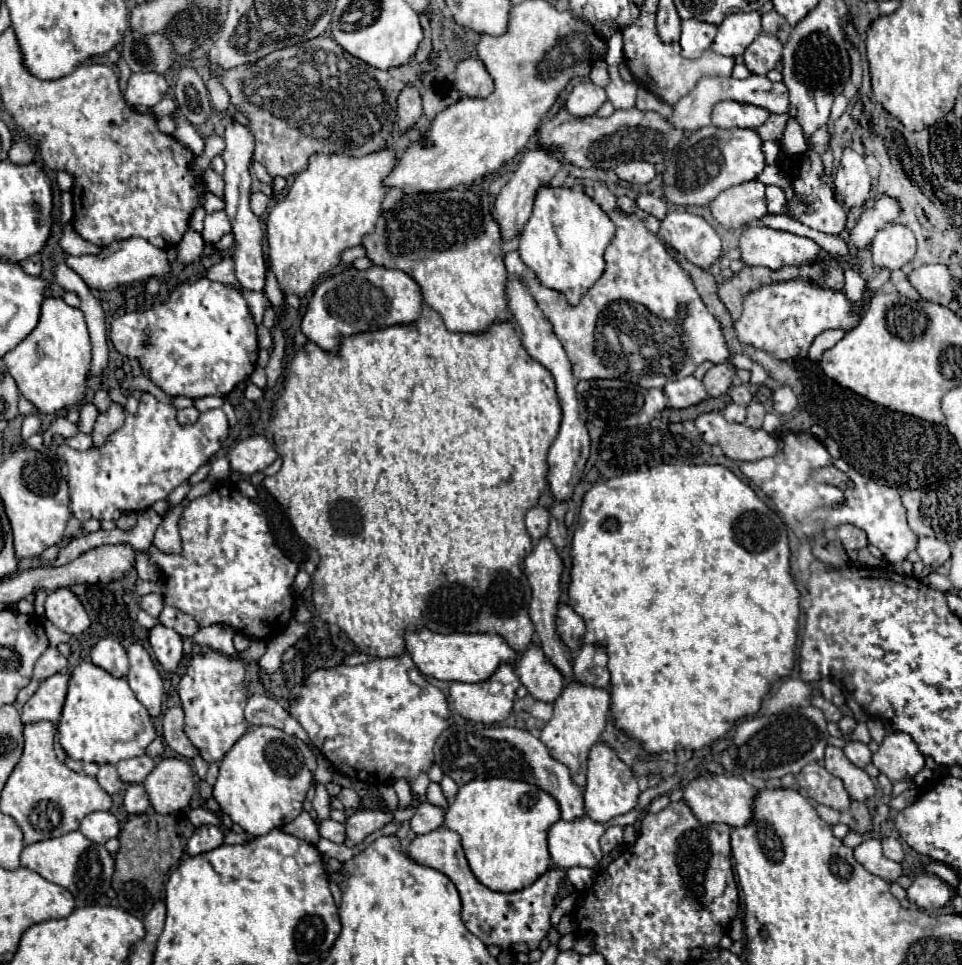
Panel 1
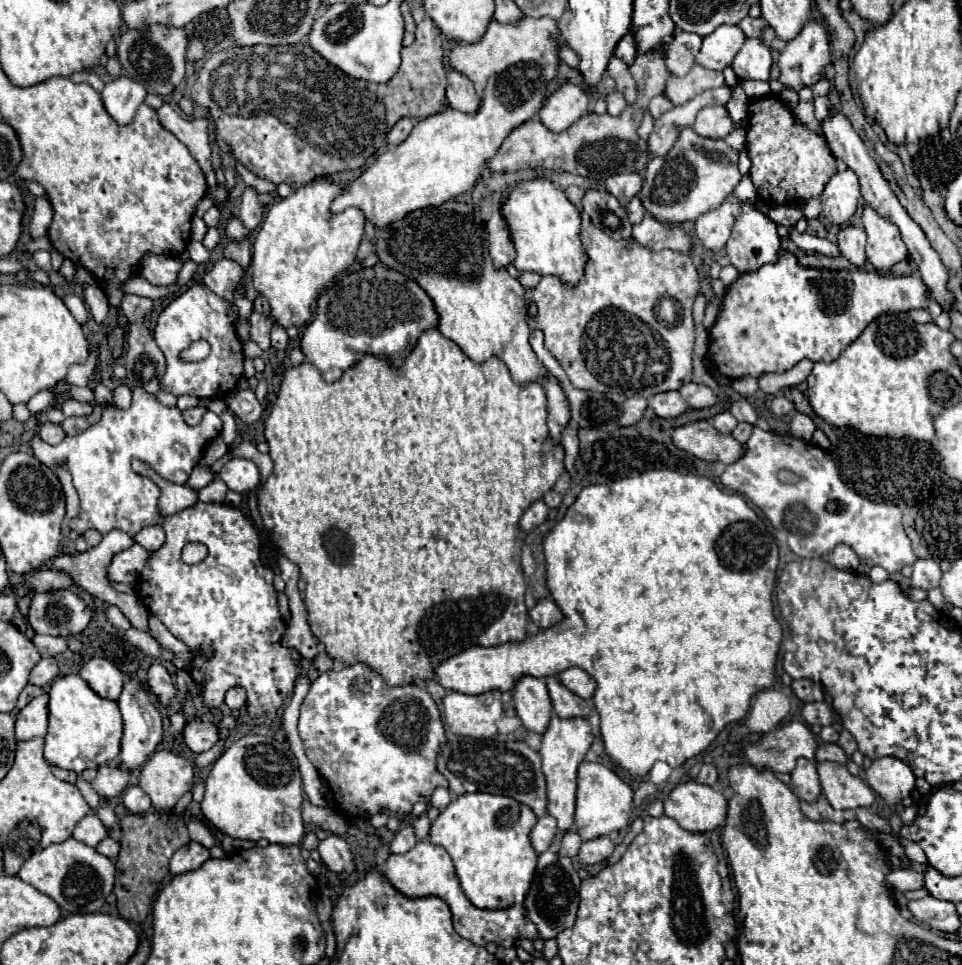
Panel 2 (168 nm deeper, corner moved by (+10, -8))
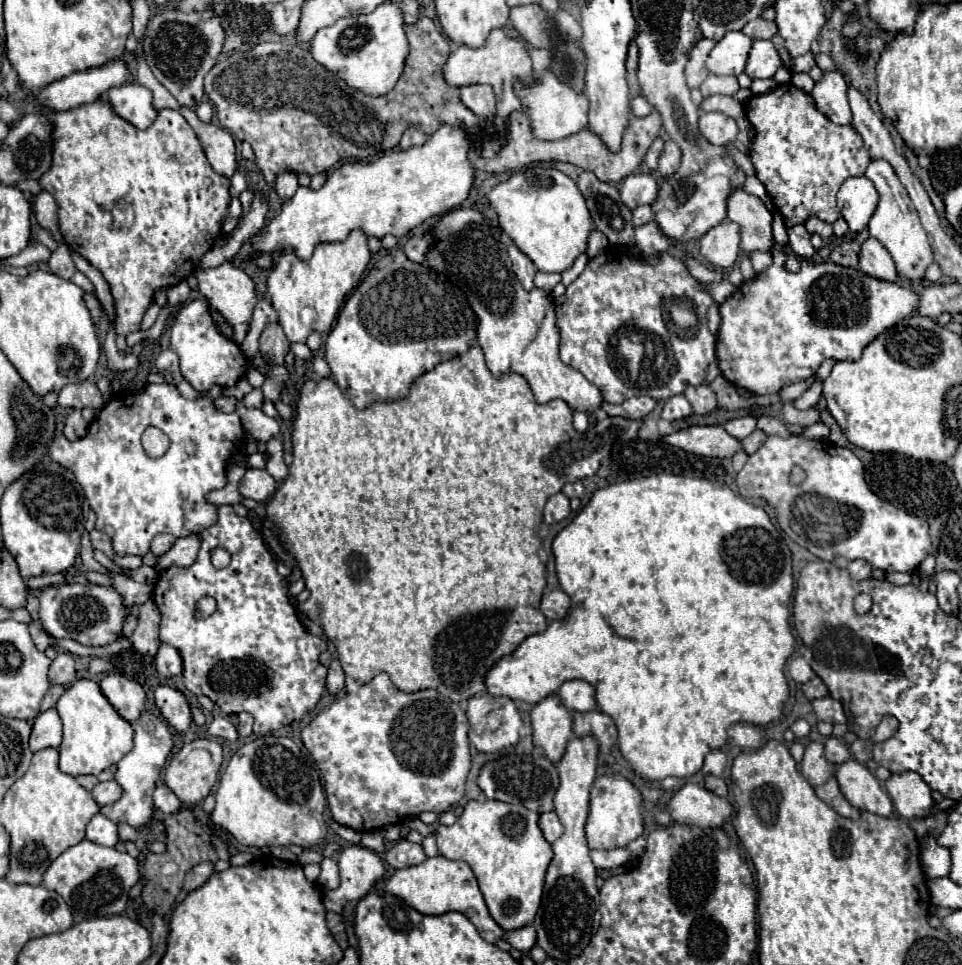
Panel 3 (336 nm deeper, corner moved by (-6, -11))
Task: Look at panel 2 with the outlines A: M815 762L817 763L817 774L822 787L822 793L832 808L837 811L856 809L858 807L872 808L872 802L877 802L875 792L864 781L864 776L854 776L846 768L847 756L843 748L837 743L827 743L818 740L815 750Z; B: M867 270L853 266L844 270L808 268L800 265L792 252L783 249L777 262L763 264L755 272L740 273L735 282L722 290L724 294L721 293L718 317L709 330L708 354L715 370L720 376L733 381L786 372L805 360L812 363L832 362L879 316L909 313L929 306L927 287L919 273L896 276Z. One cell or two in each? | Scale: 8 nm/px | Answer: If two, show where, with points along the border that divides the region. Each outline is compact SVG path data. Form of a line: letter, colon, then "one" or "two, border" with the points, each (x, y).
A: two, border (817, 763), (828, 760), (837, 761), (845, 765)
B: one

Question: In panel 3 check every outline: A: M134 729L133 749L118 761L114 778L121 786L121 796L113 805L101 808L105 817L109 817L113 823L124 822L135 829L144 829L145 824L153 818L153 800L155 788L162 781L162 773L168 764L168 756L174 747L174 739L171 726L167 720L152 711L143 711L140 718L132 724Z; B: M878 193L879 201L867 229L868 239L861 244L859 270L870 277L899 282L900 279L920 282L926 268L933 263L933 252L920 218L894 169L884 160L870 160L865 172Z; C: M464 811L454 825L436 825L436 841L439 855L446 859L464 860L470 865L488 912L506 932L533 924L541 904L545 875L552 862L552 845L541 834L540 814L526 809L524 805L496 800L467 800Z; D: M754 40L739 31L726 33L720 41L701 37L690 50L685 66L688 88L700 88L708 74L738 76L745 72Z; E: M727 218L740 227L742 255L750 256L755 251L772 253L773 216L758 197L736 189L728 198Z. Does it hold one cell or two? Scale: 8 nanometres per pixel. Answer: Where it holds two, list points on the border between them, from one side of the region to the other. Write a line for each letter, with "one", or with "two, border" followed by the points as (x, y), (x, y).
A: one
B: two, border (869, 236), (873, 236), (885, 248), (900, 278)
C: one
D: two, border (717, 42), (709, 51), (705, 61), (705, 67), (709, 73)
E: one

